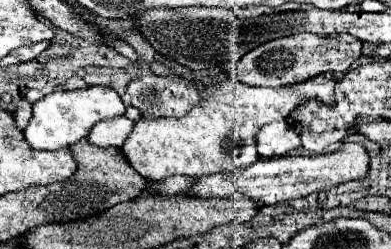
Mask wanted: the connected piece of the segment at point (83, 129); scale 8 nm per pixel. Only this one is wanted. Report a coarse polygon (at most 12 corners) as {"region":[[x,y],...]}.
{"region":[[113,87],[53,91],[33,105],[33,149],[69,147],[125,113]]}

